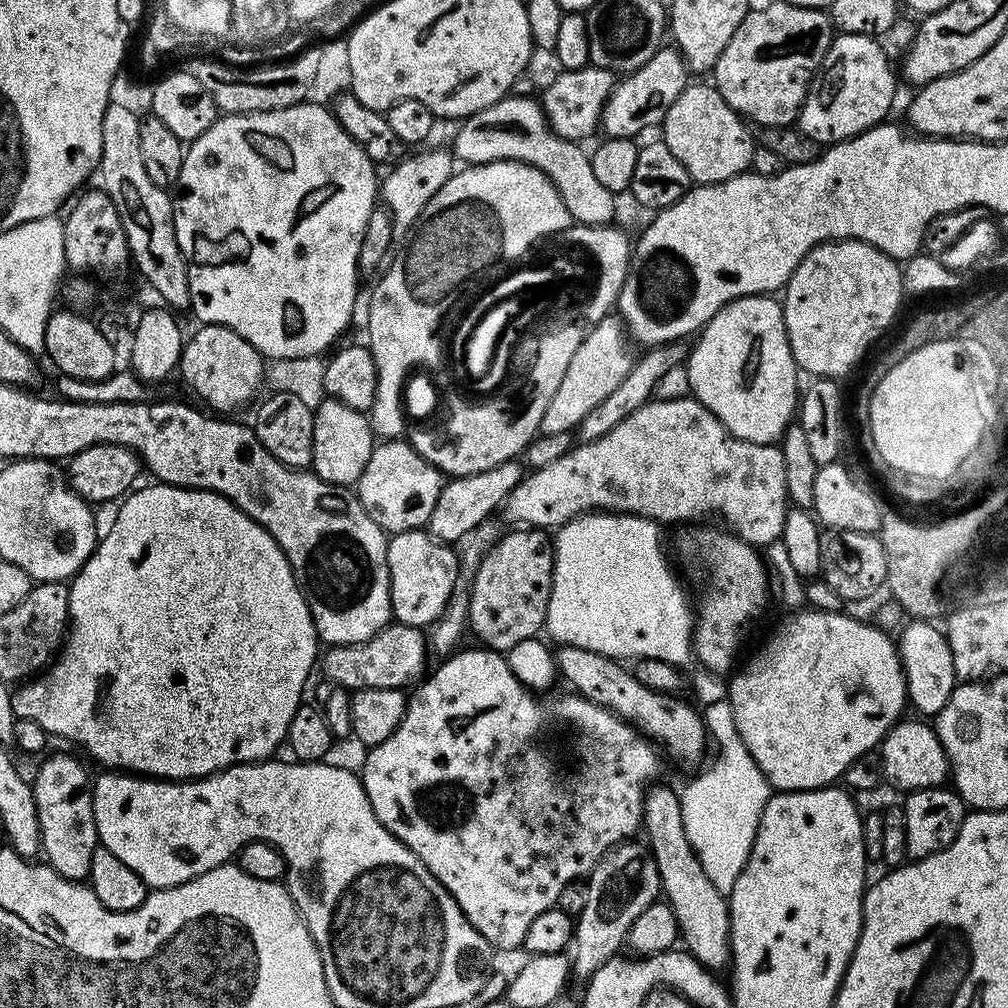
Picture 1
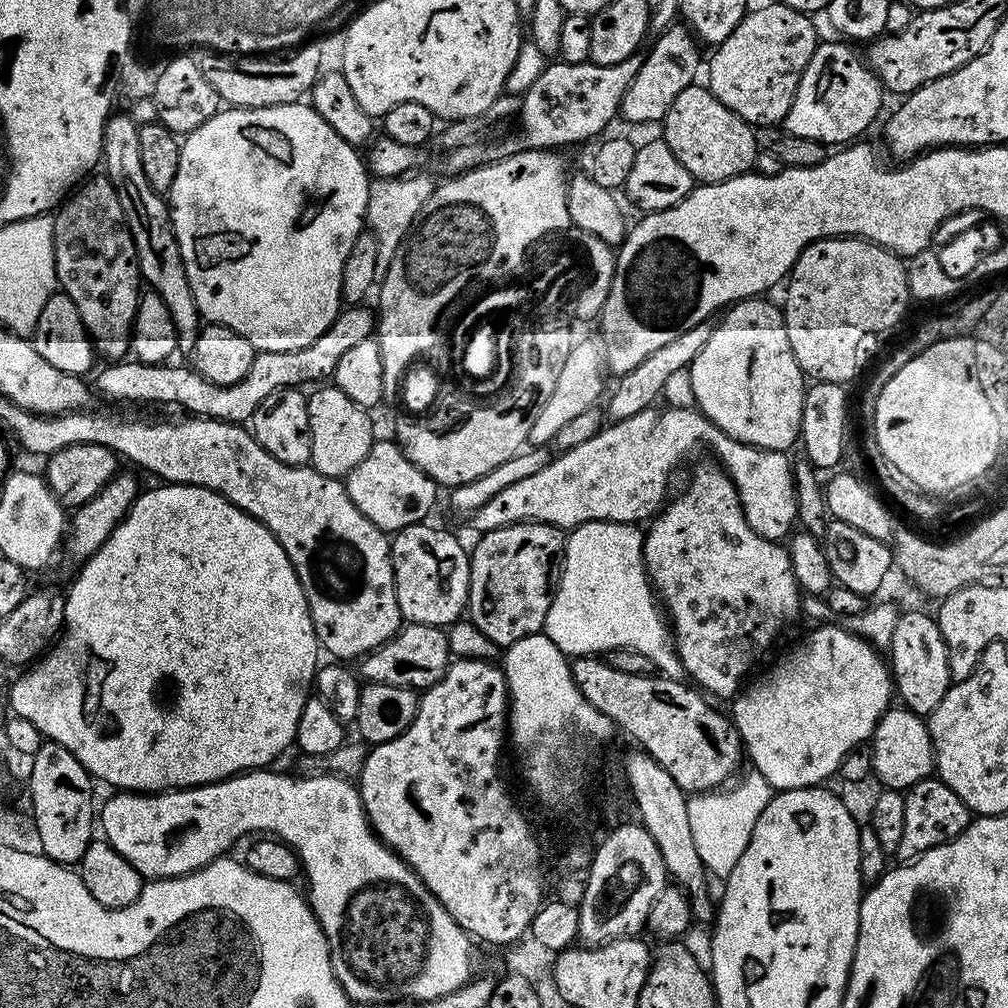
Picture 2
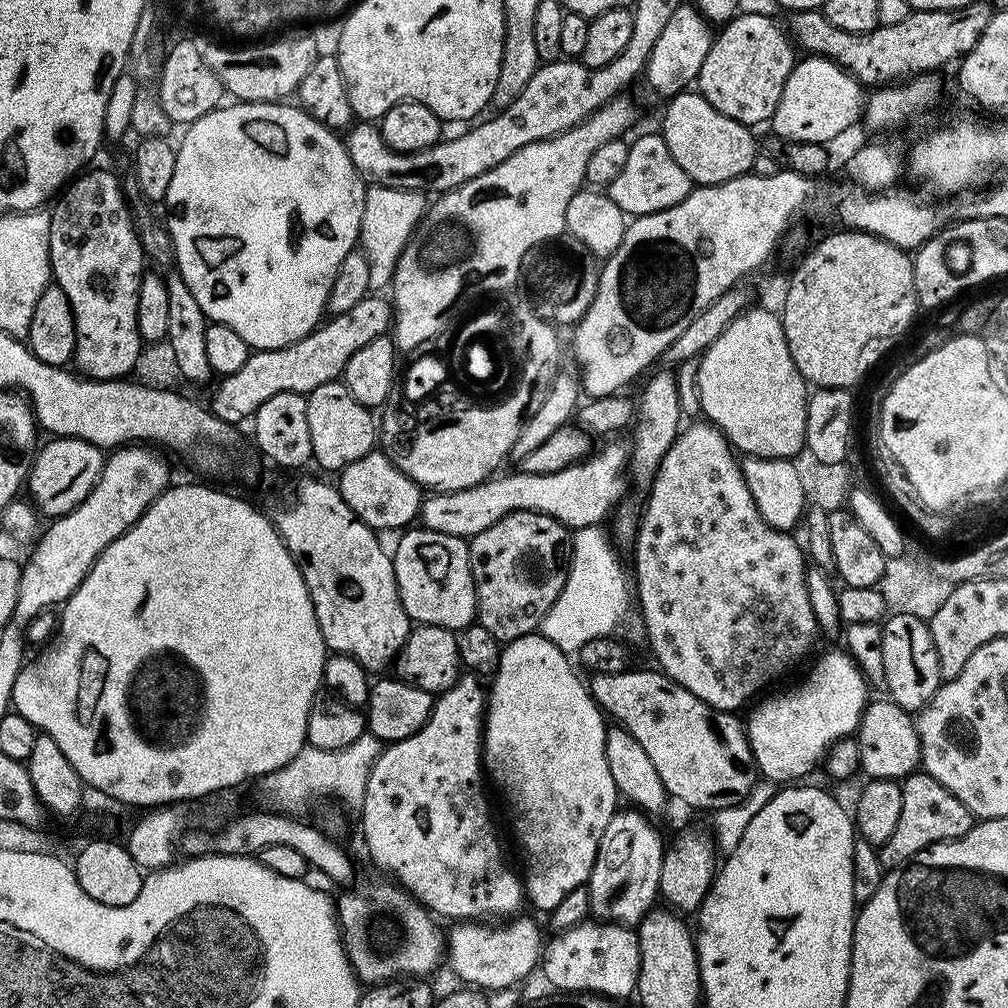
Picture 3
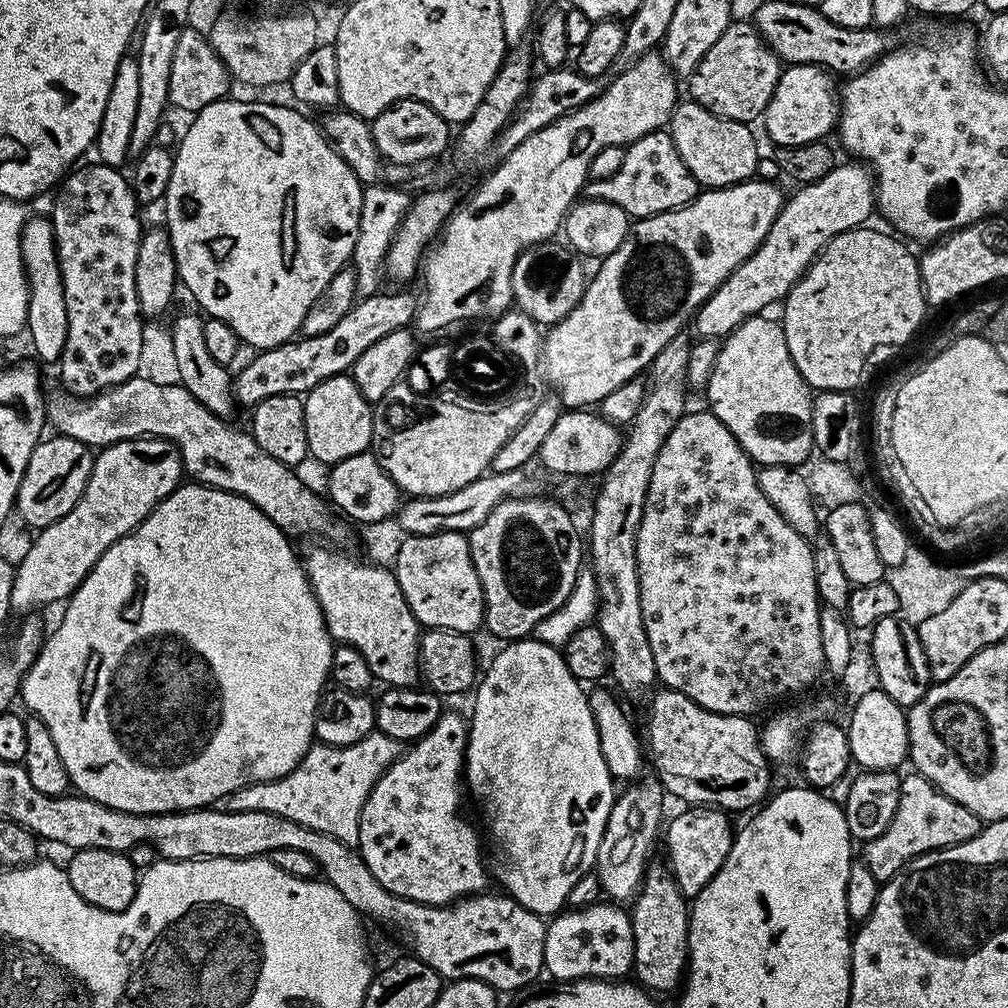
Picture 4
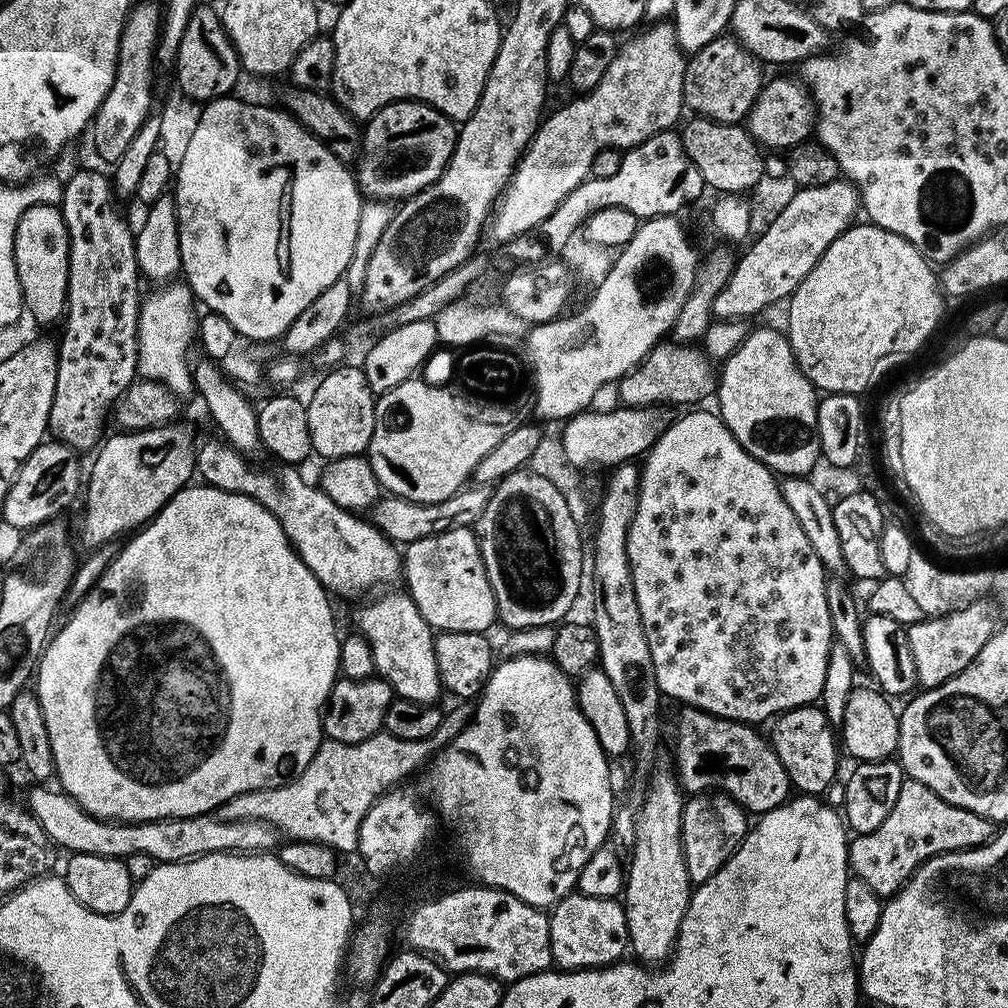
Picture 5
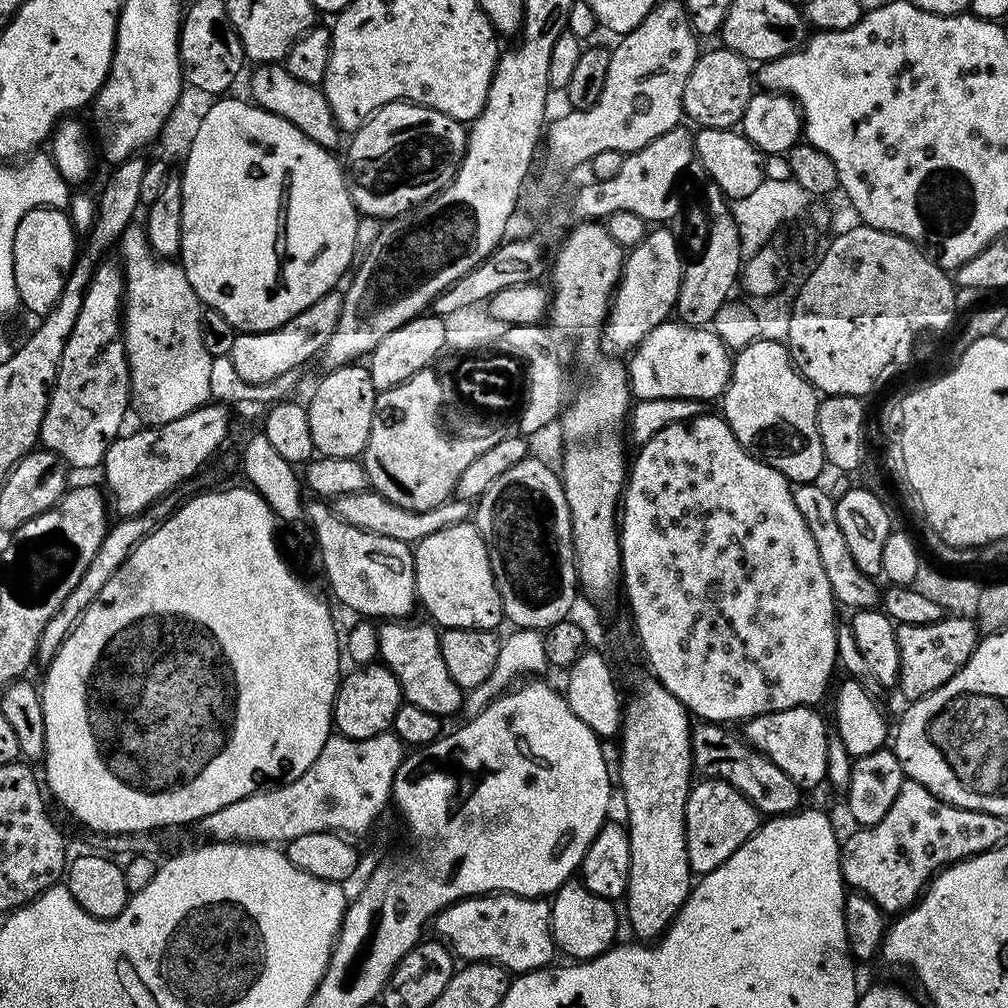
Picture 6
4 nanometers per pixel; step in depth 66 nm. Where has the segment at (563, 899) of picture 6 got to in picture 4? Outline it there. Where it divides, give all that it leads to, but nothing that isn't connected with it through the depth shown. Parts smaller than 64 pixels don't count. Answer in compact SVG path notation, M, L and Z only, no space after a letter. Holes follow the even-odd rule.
M597 902L584 908L569 907L547 921L544 930L544 967L556 982L573 980L620 980L634 968L634 930L632 918L619 903Z

